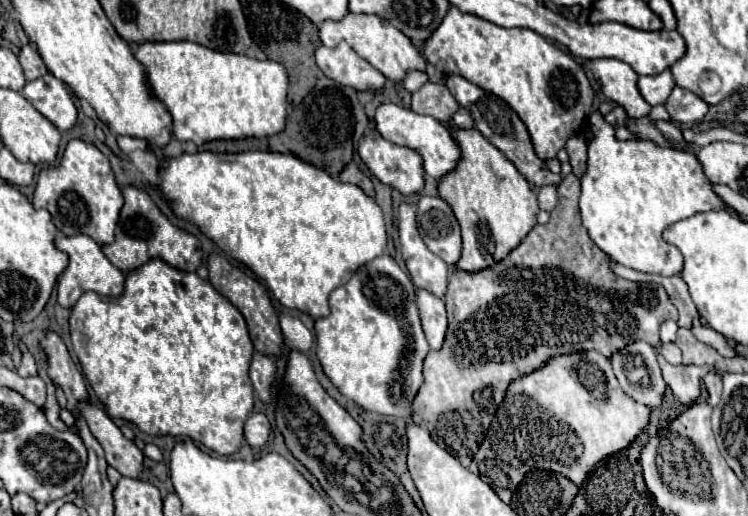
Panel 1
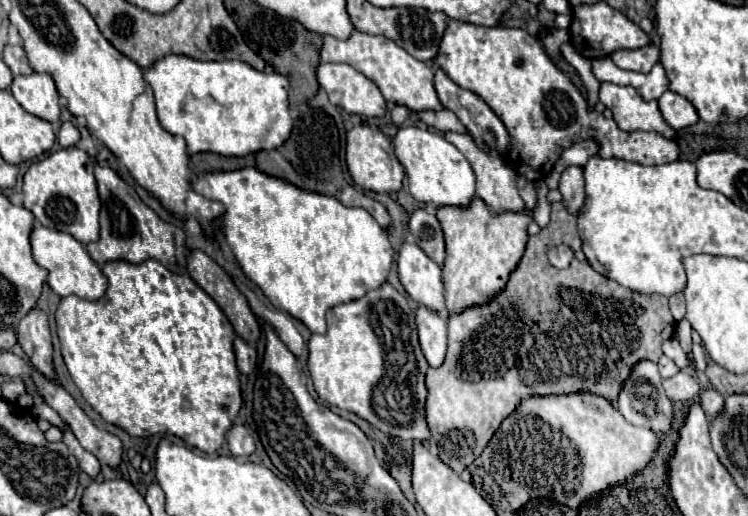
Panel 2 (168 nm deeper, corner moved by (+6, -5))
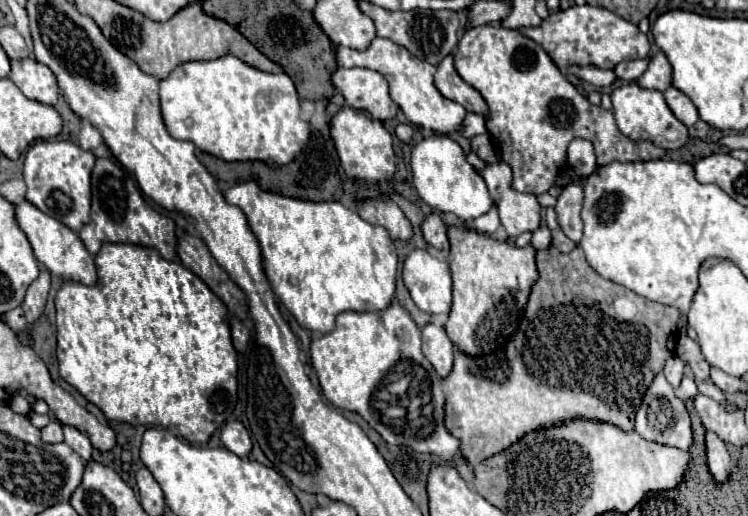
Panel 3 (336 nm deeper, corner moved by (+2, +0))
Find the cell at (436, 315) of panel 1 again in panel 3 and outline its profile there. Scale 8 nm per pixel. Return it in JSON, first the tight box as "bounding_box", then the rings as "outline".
{"bounding_box":[423,323,455,377],"outline":[[[433,323],[423,327],[423,355],[435,367],[439,377],[449,375],[449,371],[453,369],[453,353],[455,347],[443,327],[437,327]]]}

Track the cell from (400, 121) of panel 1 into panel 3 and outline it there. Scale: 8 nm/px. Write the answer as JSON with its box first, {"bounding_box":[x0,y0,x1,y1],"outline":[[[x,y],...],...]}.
{"bounding_box":[411,135,493,221],"outline":[[[433,135],[417,143],[413,147],[411,169],[413,169],[413,185],[417,187],[419,197],[433,209],[453,213],[461,221],[473,221],[485,215],[493,205],[493,199],[487,191],[483,177],[467,163],[463,149],[447,135]]]}

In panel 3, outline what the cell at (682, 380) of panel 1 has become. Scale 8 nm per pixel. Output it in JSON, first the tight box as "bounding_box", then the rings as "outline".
{"bounding_box":[675,377,697,401],"outline":[[[683,377],[681,385],[675,389],[675,395],[677,395],[681,401],[695,399],[695,395],[697,395],[697,385],[695,385],[695,381],[689,379],[689,377]]]}

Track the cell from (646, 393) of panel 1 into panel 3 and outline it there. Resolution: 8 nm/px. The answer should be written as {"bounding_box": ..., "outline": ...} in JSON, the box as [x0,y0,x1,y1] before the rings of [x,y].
{"bounding_box":[635,373,693,451],"outline":[[[659,373],[655,377],[655,381],[651,383],[651,387],[647,389],[647,393],[643,397],[643,403],[641,403],[641,407],[637,411],[637,419],[635,419],[635,431],[643,439],[649,439],[649,441],[661,443],[661,445],[669,445],[669,447],[677,447],[683,451],[687,451],[693,445],[693,431],[691,431],[689,413],[685,409],[685,403],[675,397],[673,387],[667,383],[663,373]]]}

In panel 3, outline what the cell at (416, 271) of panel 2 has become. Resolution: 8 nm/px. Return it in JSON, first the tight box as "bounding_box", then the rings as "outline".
{"bounding_box":[403,249,451,315],"outline":[[[415,249],[405,259],[403,281],[421,311],[431,315],[451,311],[451,271],[447,261]]]}

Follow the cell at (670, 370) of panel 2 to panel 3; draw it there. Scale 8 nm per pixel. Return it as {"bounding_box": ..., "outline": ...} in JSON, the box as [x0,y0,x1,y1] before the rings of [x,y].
{"bounding_box":[663,355,685,387],"outline":[[[673,355],[673,357],[667,361],[663,373],[665,373],[667,381],[669,381],[673,387],[677,387],[677,385],[681,383],[681,379],[683,379],[683,367],[685,367],[685,363],[683,363],[677,355]]]}

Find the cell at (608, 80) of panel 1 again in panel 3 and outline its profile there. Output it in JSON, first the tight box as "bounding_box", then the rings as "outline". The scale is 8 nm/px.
{"bounding_box":[611,83,689,149],"outline":[[[625,83],[611,93],[611,101],[613,101],[613,113],[617,119],[619,131],[625,137],[629,137],[631,141],[635,141],[635,143],[651,141],[653,145],[657,145],[661,149],[679,149],[687,143],[687,139],[689,139],[687,127],[671,113],[661,91],[643,89],[637,83]]]}

